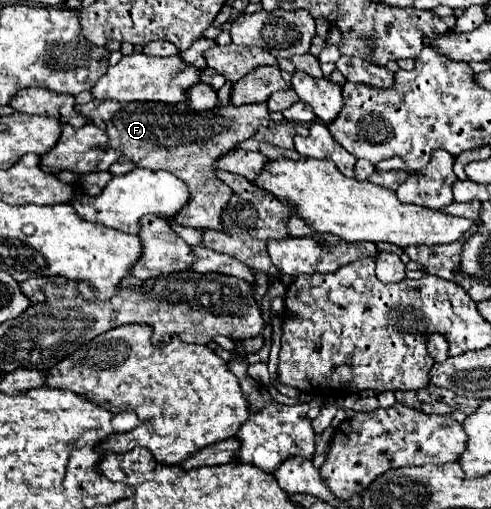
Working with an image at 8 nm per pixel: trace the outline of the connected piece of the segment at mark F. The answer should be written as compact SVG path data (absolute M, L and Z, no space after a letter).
M130 102L124 104L122 112L108 122L106 134L110 136L108 148L120 150L126 158L136 162L136 166L172 172L188 184L192 200L174 216L180 226L218 230L222 228L222 212L234 194L230 192L228 184L218 180L214 164L226 152L238 148L238 142L252 138L262 124L270 124L270 112L264 102L242 106L228 104L208 112L198 112L186 102Z

